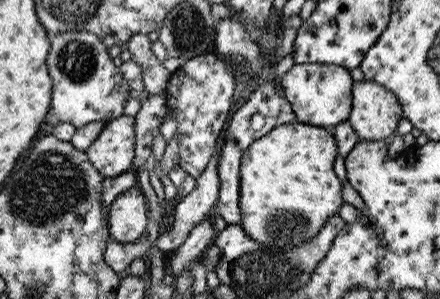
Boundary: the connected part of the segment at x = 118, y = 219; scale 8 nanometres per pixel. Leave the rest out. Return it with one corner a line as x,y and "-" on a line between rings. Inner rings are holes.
138,185
131,187
134,191
127,189
120,192
107,210
111,237
123,244
137,242
148,225
146,199
142,193
136,191
137,187

